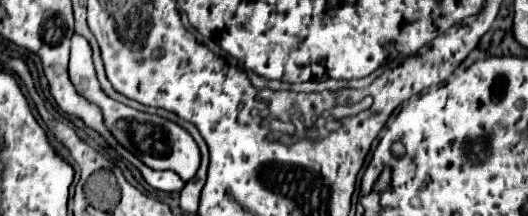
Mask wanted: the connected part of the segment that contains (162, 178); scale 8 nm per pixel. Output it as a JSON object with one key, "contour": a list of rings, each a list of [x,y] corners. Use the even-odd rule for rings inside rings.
{"contour":[[[126,152],[126,158],[142,172],[142,176],[144,176],[144,180],[152,186],[152,188],[156,188],[156,190],[164,190],[164,192],[178,192],[182,186],[184,186],[184,182],[180,180],[180,176],[178,174],[174,174],[172,170],[166,170],[166,172],[158,172],[158,170],[152,170],[152,168],[148,168],[146,164],[142,164],[138,158],[134,158],[130,152]]]}

